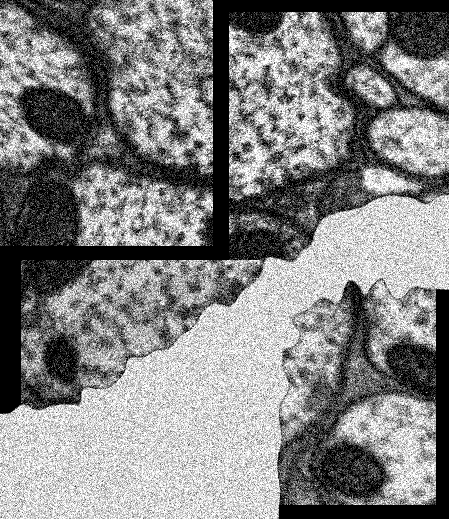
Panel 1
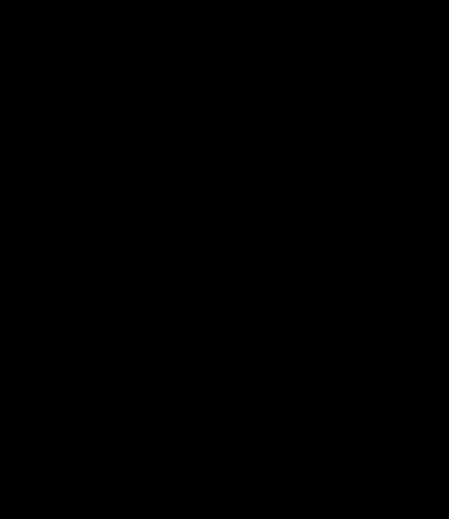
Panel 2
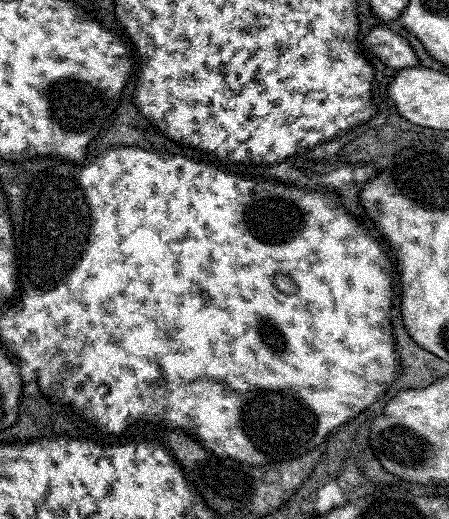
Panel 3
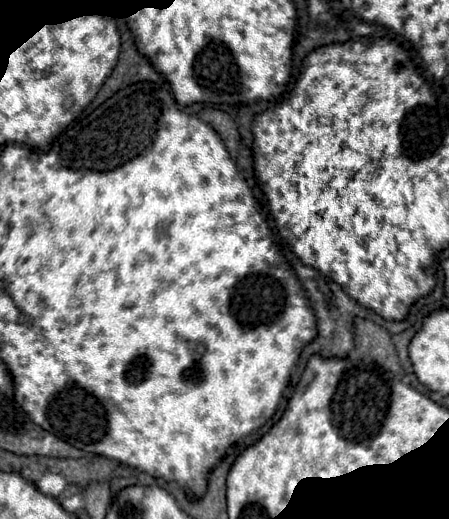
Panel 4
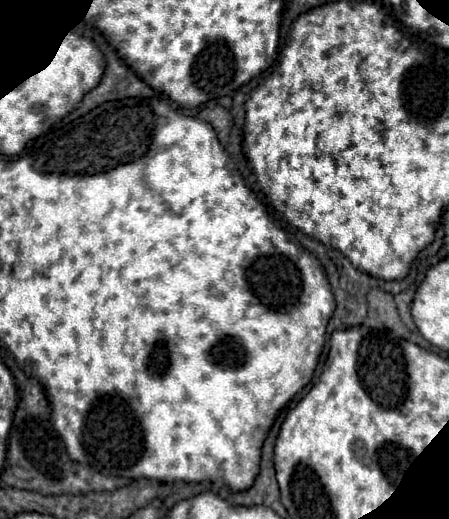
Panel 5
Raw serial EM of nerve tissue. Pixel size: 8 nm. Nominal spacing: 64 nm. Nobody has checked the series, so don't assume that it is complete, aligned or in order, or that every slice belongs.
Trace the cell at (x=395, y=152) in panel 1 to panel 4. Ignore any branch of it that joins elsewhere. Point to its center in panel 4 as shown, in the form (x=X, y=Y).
(x=444, y=358)

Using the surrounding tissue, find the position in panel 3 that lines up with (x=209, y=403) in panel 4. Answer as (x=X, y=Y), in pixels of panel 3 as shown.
(x=343, y=311)

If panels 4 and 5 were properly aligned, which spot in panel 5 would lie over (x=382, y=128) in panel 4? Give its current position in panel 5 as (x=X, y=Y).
(x=382, y=89)

